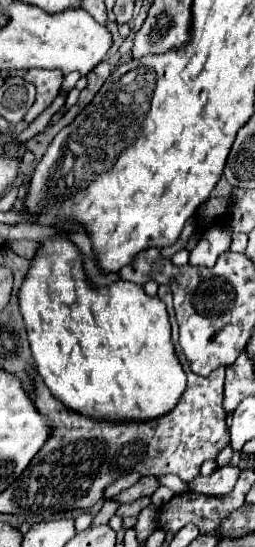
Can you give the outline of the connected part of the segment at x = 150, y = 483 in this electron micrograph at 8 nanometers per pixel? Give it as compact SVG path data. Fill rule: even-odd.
M143 476L135 486L123 490L121 494L117 494L113 500L119 502L119 504L125 504L125 502L133 502L141 496L151 496L155 492L155 488L159 488L157 484L157 478L155 476Z

